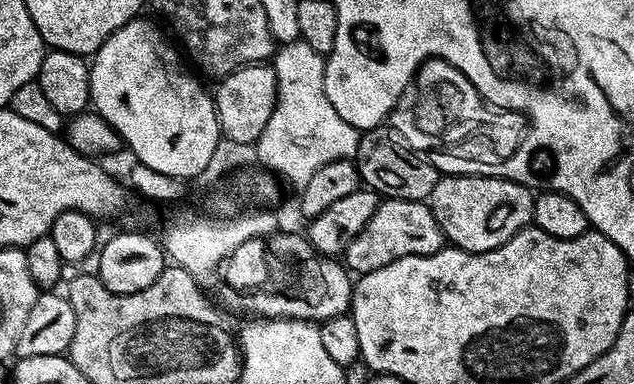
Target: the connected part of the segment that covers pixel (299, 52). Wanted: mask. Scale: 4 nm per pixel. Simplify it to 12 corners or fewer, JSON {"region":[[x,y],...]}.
{"region":[[324,53],[273,56],[279,168],[354,160],[360,129],[325,94]]}

